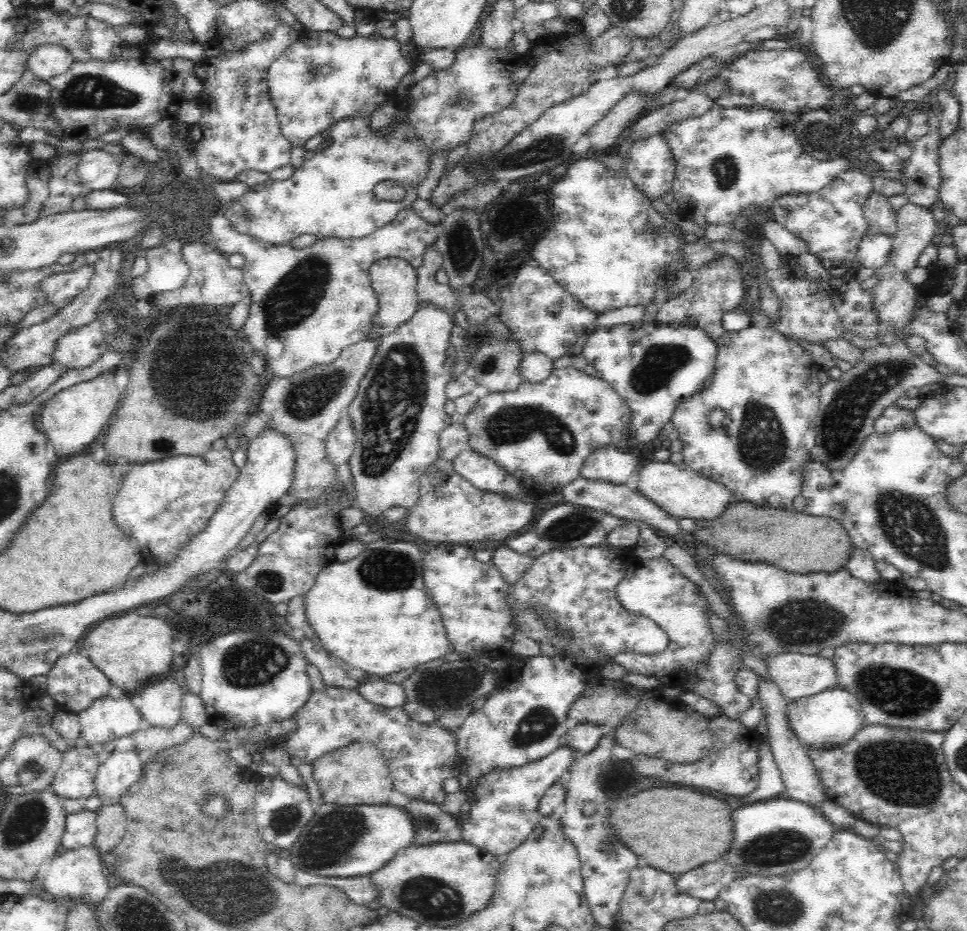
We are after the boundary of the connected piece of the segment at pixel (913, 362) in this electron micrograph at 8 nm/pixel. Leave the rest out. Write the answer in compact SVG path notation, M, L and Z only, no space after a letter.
M908 203L902 206L902 210L896 215L897 231L894 234L893 245L887 261L874 272L876 279L871 291L871 311L878 317L880 332L872 339L866 339L866 348L862 348L862 356L856 364L851 364L848 370L841 373L840 378L829 379L824 384L819 384L818 397L819 405L814 420L815 426L815 445L811 453L811 460L820 462L832 472L838 472L842 468L855 460L858 452L863 448L862 444L866 438L874 433L874 422L882 412L890 406L896 405L896 401L905 396L907 390L916 388L922 391L926 384L938 383L940 374L924 362L919 351L912 351L909 348L907 334L905 331L919 318L916 313L918 302L921 297L919 286L908 279L908 272L918 266L918 260L927 246L938 241L933 234L935 221L931 207L922 207Z

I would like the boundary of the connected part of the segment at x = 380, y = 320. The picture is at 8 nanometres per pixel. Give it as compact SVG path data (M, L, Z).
M386 258L370 267L369 281L380 303L380 310L378 310L374 325L383 327L385 333L394 333L402 324L408 322L419 308L416 269L406 259Z

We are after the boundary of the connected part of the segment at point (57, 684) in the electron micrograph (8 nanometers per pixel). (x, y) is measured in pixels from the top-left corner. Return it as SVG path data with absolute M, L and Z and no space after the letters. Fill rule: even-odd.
M82 651L78 654L66 654L66 656L59 658L46 677L45 694L55 698L56 703L64 704L64 708L67 708L70 713L79 713L88 708L94 700L106 698L112 690L111 682L89 661L89 658Z

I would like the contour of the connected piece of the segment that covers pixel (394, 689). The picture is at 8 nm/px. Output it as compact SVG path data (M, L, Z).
M380 680L360 683L355 689L366 702L376 706L401 707L406 702L403 686L400 683Z

